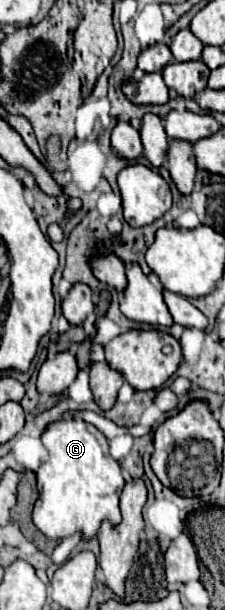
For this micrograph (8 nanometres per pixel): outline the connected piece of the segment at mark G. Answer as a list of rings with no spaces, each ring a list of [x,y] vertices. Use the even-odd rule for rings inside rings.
[[[62,419],[44,431],[42,443],[50,451],[50,459],[36,473],[40,497],[32,511],[34,525],[48,539],[66,539],[82,533],[84,541],[94,539],[106,519],[116,527],[122,521],[118,503],[124,477],[118,461],[108,453],[106,437],[82,419]]]

